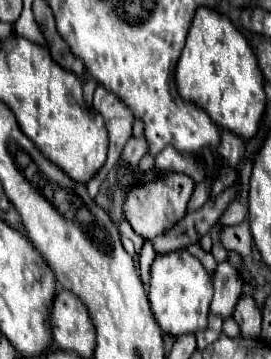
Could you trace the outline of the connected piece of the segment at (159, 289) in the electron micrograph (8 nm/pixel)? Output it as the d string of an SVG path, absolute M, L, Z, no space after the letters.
M173 250L167 254L159 254L151 266L151 288L149 288L149 302L151 310L155 314L155 320L159 322L161 330L171 336L181 336L183 332L197 332L199 328L207 328L207 316L209 316L209 302L213 296L213 282L209 272L203 268L203 264L191 256L187 250Z

